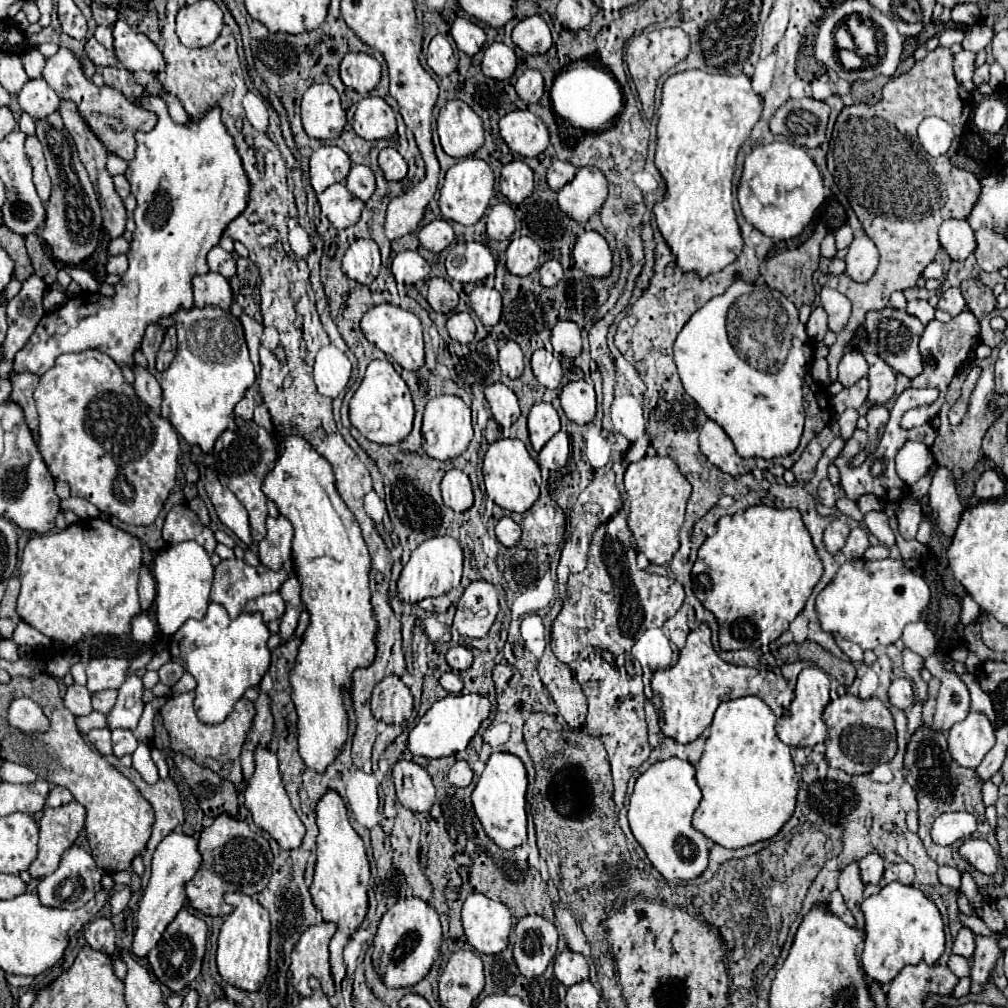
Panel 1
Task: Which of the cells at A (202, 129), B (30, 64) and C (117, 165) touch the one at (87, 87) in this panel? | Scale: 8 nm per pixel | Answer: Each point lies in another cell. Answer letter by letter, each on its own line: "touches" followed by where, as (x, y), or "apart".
A: touches (142, 130)
B: touches (43, 67)
C: touches (117, 156)

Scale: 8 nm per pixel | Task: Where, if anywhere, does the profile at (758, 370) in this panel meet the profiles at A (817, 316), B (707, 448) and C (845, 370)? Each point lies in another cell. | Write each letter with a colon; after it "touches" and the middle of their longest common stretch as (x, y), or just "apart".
A: touches (807, 335)
B: touches (729, 438)
C: apart

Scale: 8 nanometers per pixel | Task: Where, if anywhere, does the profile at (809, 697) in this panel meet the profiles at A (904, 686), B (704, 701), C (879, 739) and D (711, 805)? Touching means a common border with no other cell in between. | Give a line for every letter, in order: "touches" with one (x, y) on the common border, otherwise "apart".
A: apart
B: touches (789, 705)
C: touches (825, 722)
D: touches (779, 737)

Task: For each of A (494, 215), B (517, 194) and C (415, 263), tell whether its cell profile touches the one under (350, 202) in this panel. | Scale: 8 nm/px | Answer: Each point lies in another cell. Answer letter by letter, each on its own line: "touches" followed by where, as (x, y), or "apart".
A: apart
B: apart
C: apart

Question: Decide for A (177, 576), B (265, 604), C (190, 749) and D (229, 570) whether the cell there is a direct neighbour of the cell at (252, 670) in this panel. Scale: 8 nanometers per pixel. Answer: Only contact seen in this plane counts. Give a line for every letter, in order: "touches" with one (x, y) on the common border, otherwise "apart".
A: touches (191, 618)
B: touches (261, 616)
C: touches (206, 722)
D: touches (226, 610)

